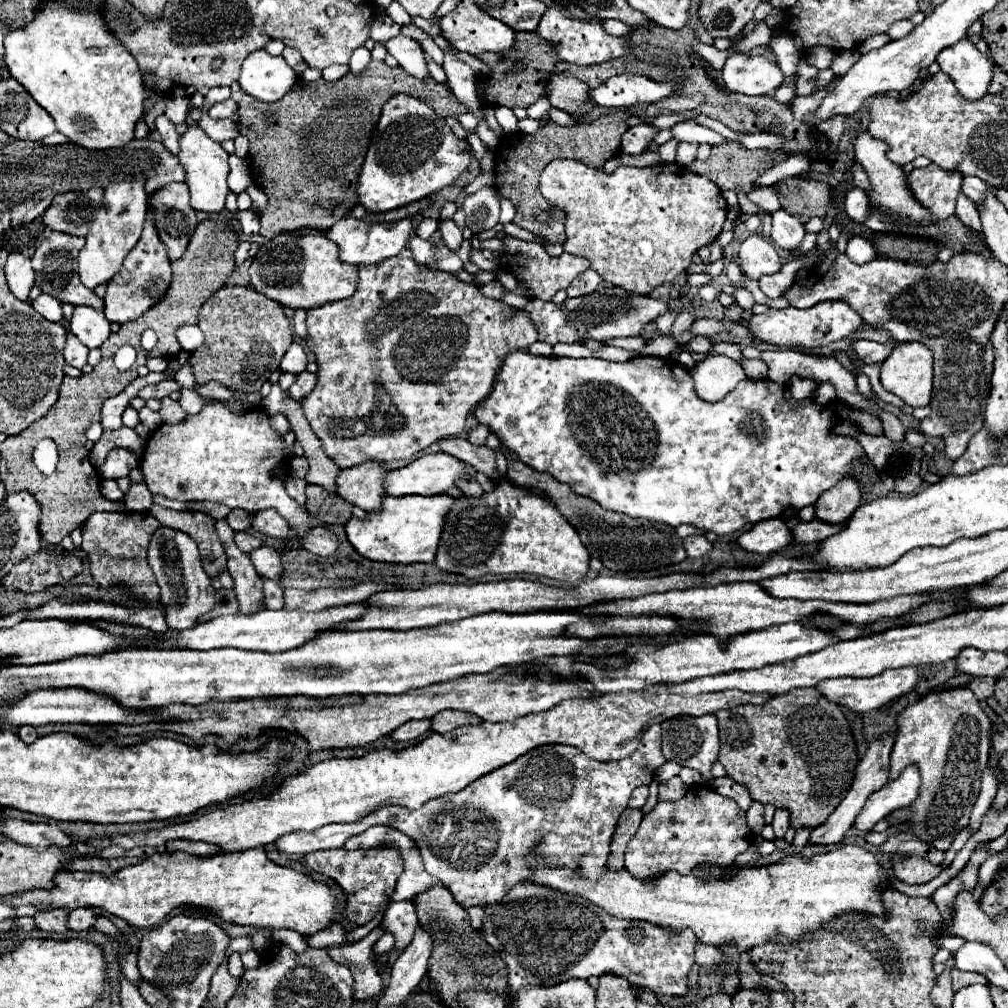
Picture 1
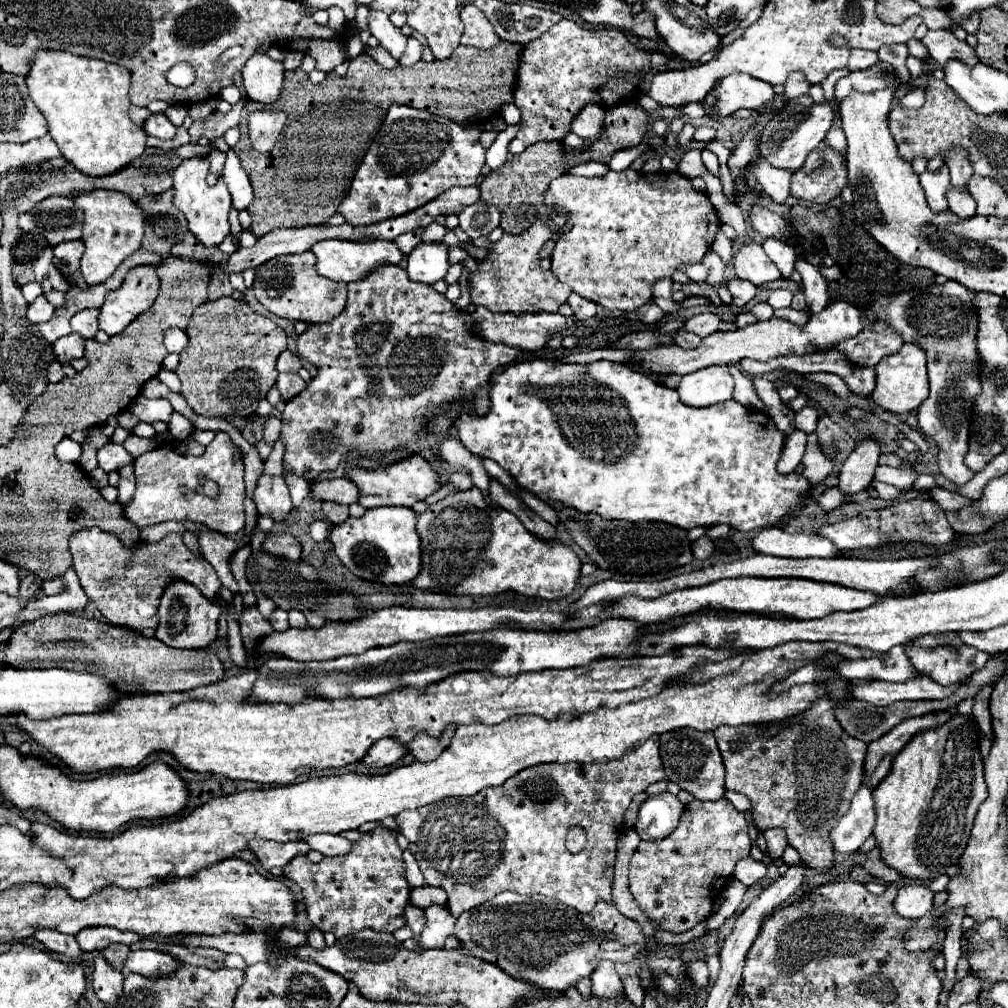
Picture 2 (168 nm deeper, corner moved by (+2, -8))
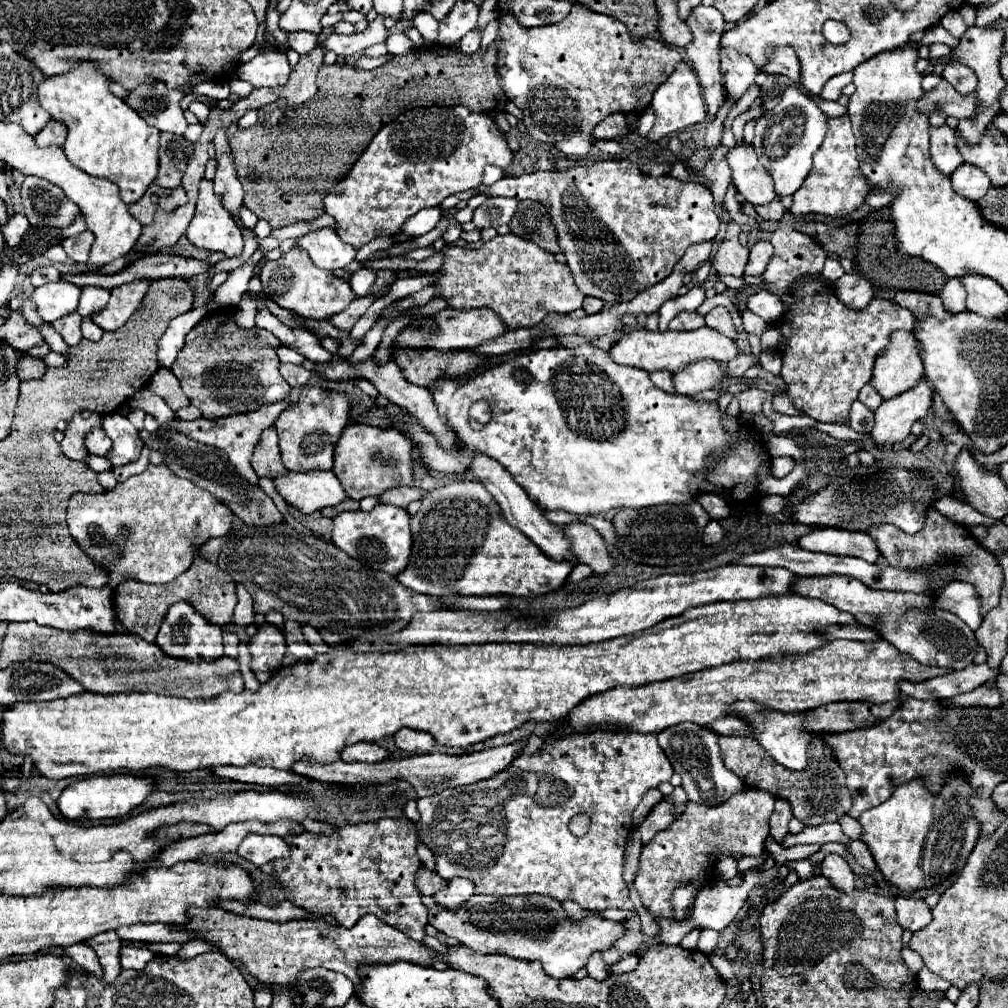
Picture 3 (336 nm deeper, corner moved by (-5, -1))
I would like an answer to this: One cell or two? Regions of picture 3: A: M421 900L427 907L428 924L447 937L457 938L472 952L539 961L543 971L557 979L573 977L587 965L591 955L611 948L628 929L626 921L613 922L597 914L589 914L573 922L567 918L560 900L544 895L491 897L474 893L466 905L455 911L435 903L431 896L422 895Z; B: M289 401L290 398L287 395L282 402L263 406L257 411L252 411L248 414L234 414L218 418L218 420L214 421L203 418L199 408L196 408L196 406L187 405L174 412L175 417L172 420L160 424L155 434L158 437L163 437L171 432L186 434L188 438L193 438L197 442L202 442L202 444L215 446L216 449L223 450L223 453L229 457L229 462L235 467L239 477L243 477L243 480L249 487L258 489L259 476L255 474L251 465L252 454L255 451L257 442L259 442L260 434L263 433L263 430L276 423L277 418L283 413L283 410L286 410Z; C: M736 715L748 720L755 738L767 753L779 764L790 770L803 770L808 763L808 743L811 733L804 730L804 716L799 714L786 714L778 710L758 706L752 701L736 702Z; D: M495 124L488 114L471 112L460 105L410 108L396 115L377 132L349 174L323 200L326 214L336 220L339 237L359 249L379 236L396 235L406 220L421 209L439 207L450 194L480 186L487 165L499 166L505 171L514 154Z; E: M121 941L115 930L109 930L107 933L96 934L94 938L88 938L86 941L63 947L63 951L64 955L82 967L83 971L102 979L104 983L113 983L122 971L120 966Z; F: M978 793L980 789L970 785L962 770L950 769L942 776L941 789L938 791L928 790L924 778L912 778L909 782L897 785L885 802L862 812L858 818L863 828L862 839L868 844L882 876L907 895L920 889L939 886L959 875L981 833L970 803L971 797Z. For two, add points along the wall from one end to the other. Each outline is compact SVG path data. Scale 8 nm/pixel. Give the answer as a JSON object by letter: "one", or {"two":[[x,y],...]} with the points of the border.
{"A":"one","B":{"two":[[175,417],[188,420],[201,417]]},"C":"one","D":"one","E":{"two":[[86,941],[95,952],[95,956],[101,966],[102,978]]},"F":"one"}

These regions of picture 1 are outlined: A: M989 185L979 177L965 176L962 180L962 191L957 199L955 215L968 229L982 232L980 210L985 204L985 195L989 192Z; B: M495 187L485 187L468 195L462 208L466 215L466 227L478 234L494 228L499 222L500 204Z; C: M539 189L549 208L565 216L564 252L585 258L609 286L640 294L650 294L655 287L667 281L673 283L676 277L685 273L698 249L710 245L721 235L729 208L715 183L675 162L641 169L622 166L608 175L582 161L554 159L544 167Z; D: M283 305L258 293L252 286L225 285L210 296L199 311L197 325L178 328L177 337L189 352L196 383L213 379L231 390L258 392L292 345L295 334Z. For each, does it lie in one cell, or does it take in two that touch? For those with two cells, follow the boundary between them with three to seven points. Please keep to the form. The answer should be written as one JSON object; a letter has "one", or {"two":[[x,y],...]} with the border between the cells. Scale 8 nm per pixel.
{"A":{"two":[[961,191],[970,201],[979,211]]},"B":"one","C":"one","D":{"two":[[197,325],[204,336],[204,342],[189,352]]}}

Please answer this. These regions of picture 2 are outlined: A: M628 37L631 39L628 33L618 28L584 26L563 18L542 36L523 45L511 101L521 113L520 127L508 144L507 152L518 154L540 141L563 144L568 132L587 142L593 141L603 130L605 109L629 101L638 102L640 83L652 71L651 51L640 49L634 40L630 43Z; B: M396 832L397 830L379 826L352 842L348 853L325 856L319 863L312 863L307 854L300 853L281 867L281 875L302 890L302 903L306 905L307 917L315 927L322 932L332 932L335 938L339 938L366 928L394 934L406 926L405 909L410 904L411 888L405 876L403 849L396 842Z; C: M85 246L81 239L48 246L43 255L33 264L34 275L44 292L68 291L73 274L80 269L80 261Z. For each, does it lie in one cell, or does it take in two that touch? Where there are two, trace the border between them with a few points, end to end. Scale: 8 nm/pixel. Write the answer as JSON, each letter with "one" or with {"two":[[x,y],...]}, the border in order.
{"A":{"two":[[605,108],[595,103],[588,104],[571,122],[571,131]]},"B":"one","C":{"two":[[53,246],[53,264],[71,279]]}}

